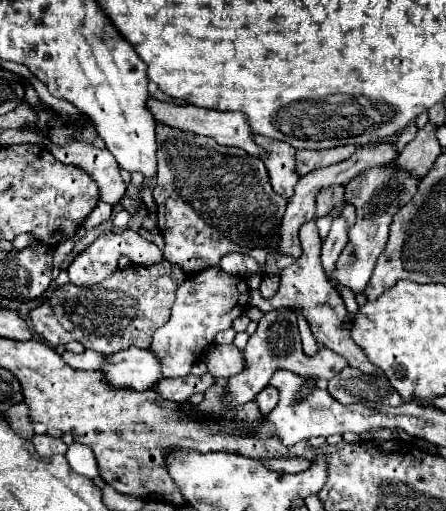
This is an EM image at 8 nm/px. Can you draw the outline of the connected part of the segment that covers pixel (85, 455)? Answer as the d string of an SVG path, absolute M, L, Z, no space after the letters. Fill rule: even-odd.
M73 443L67 451L67 461L71 465L71 469L79 475L85 475L85 477L97 477L97 461L91 453L89 447L85 445L79 445L79 443Z

